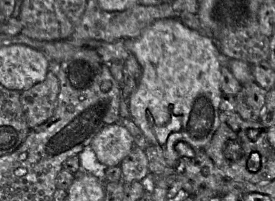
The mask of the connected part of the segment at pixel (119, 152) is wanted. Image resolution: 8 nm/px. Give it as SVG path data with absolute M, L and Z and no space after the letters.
M120 123L103 127L90 145L97 160L107 167L120 166L135 146L130 132Z

